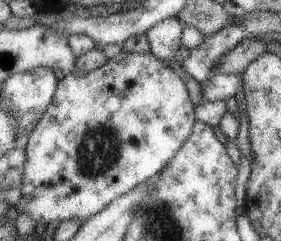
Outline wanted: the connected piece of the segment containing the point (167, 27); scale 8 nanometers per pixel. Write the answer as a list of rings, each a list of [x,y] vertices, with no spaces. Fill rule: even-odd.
[[[171,17],[152,26],[146,35],[152,46],[152,53],[166,62],[176,60],[182,43],[185,24],[177,17]]]

